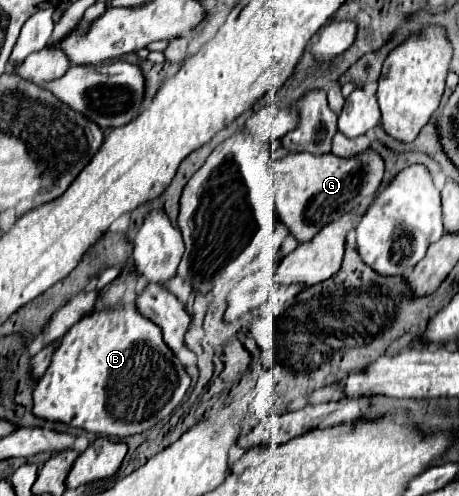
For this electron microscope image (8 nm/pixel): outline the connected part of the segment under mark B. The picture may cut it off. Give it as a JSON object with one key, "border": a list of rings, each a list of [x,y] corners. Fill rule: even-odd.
{"border":[[[134,304],[118,310],[90,312],[62,336],[60,348],[54,352],[46,374],[34,388],[34,414],[38,418],[84,428],[94,434],[124,438],[130,434],[140,434],[168,418],[186,396],[190,382],[190,374],[182,362],[176,358],[170,346],[164,344],[160,328],[146,320]]]}

